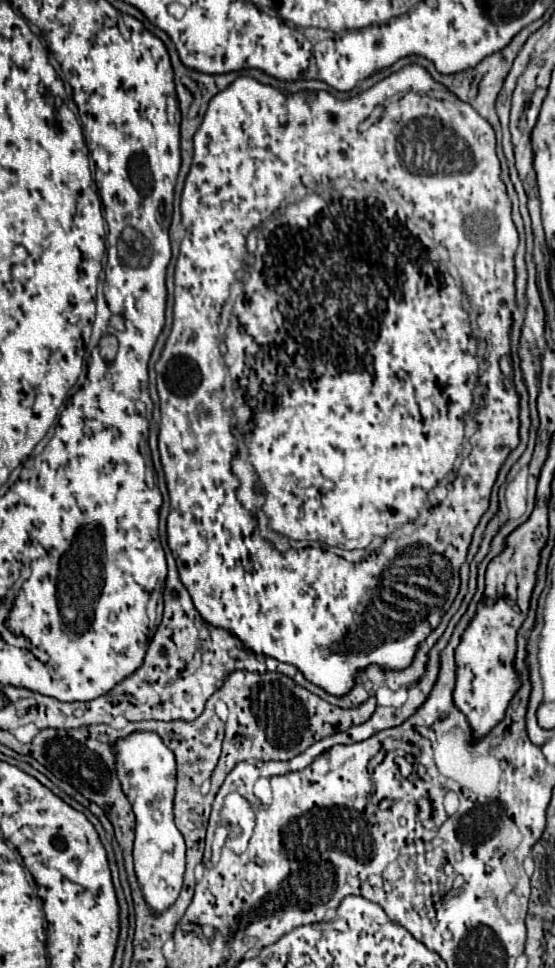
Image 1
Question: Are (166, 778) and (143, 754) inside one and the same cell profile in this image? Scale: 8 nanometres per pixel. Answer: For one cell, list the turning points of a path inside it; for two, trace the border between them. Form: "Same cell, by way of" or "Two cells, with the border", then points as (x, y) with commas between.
Same cell, by way of (154, 772)

